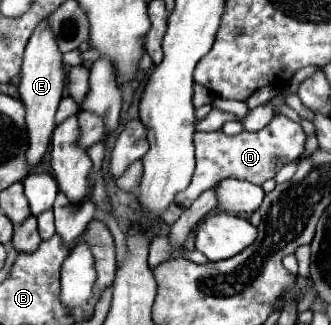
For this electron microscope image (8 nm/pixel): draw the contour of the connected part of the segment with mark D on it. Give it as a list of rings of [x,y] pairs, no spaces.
[[[277,115],[267,127],[263,127],[261,131],[255,131],[255,133],[243,131],[243,133],[231,137],[231,135],[221,133],[221,131],[215,131],[215,133],[199,133],[197,131],[195,133],[195,159],[197,159],[197,165],[195,165],[191,185],[185,191],[177,193],[173,205],[165,211],[163,221],[165,223],[175,223],[181,217],[181,213],[185,209],[189,209],[189,205],[203,191],[219,185],[225,177],[245,179],[245,181],[255,183],[255,185],[261,185],[267,179],[273,179],[275,173],[283,165],[287,165],[289,161],[297,159],[303,153],[303,147],[305,147],[305,133],[303,133],[301,125],[291,121],[285,115]]]

